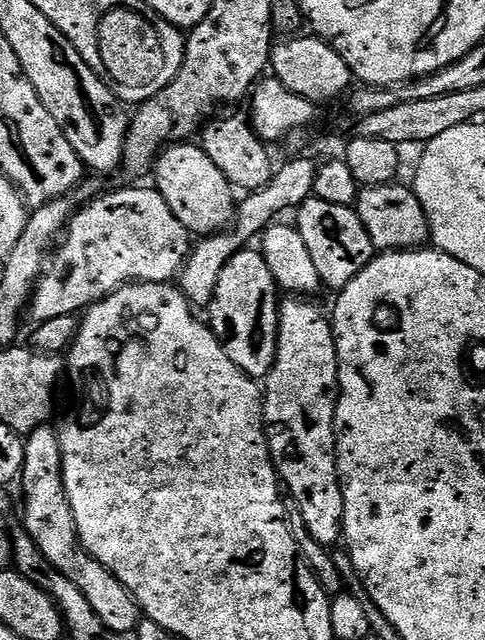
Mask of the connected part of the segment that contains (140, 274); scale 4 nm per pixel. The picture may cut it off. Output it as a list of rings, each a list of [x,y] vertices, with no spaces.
[[[151,186],[148,187],[124,187],[121,191],[112,191],[109,195],[100,195],[93,203],[86,204],[81,211],[79,208],[73,214],[72,220],[68,223],[62,236],[62,242],[55,248],[50,262],[45,266],[44,274],[40,277],[40,282],[36,285],[36,291],[32,294],[30,315],[33,315],[33,320],[36,323],[50,321],[50,317],[76,315],[83,312],[85,309],[91,307],[93,303],[102,301],[108,295],[113,295],[119,287],[123,287],[129,283],[166,283],[175,280],[179,276],[180,272],[184,269],[184,262],[187,261],[194,246],[193,236],[182,225],[182,221],[178,221],[178,217],[174,217],[170,205],[166,205],[166,201],[161,197],[159,191],[153,189]]]

